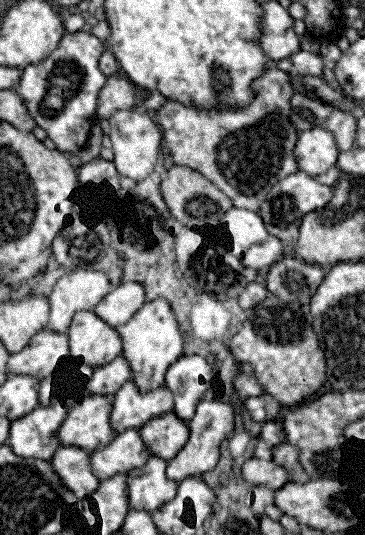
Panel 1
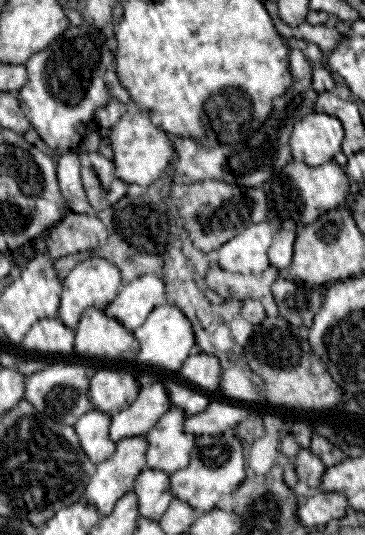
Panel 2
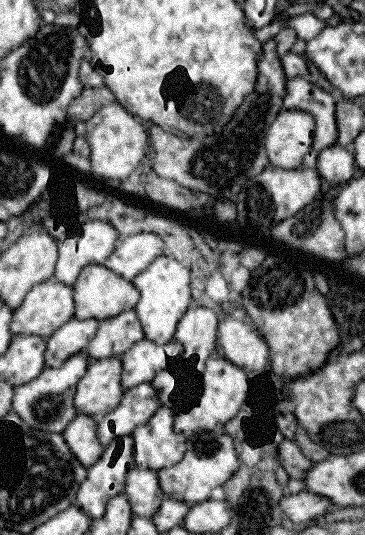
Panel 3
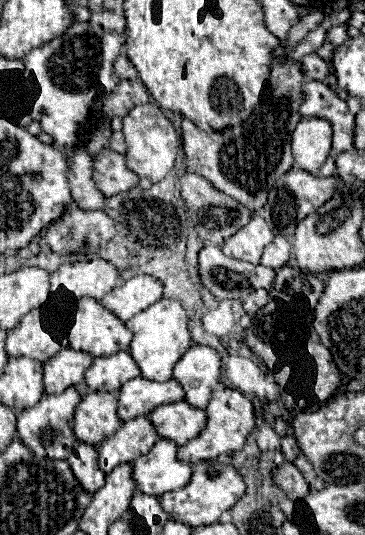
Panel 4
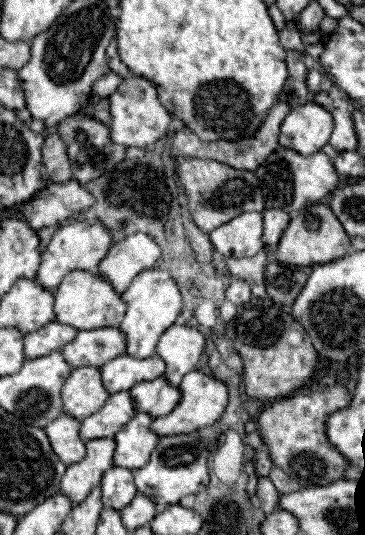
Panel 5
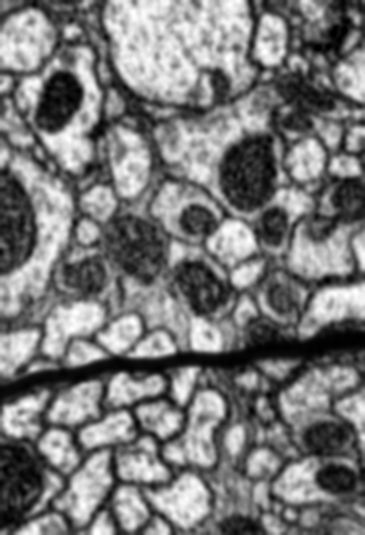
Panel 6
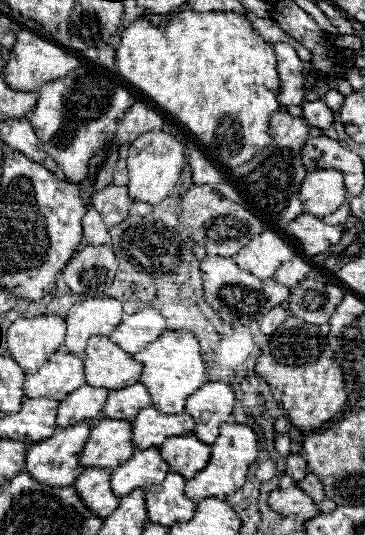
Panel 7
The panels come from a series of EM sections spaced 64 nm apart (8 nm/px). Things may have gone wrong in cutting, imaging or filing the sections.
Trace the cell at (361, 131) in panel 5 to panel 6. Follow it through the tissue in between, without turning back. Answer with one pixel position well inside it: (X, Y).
(358, 136)

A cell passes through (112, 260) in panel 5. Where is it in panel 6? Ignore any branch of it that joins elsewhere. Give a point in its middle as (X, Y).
(118, 336)

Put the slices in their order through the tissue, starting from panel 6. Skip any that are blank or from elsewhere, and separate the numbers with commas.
6, 1, 7, 4, 3, 2, 5

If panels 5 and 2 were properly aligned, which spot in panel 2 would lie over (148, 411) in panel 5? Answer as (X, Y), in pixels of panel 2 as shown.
(187, 400)

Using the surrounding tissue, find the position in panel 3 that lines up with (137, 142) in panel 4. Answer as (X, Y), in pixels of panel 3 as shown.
(99, 147)

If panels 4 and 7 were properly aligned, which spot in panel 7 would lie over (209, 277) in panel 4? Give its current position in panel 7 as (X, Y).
(227, 298)

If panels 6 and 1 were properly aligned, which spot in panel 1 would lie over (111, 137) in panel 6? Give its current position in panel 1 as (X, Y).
(112, 121)

